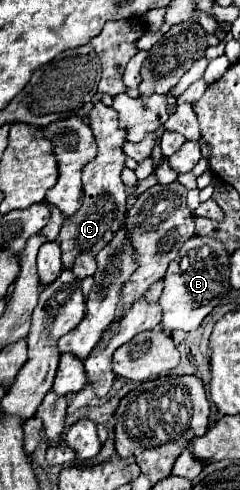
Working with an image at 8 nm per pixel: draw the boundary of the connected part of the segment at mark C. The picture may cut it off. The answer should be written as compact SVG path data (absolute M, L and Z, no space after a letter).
M98 101L94 109L88 113L88 119L90 119L90 129L96 137L98 155L92 161L88 161L82 169L84 203L74 215L64 217L64 223L58 235L64 269L68 269L68 265L76 259L76 255L98 253L102 247L108 245L108 241L116 235L116 231L124 223L126 201L128 201L126 187L120 179L120 171L124 169L124 161L126 161L126 153L122 151L122 145L126 143L126 131L120 129L118 125L118 113L112 107Z

